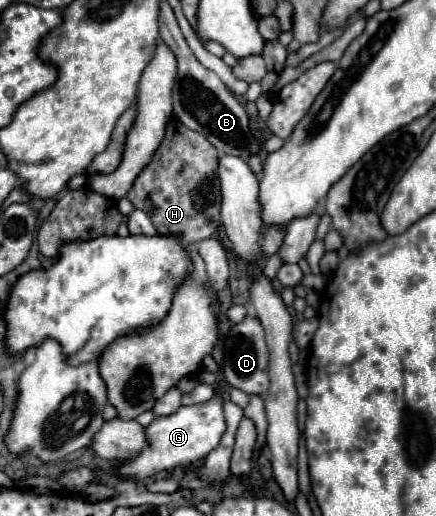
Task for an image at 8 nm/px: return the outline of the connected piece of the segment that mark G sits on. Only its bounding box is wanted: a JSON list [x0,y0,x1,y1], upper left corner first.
[117,393,227,479]

